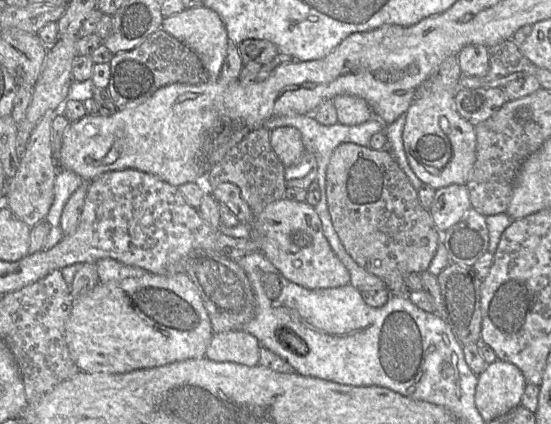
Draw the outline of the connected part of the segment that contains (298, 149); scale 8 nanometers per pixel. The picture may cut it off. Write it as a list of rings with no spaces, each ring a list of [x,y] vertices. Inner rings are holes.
[[[291,126],[272,129],[270,144],[284,167],[298,163],[305,152],[300,131]]]

